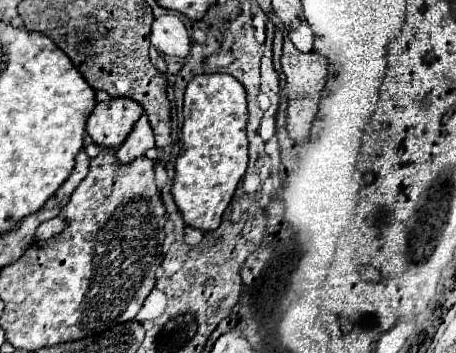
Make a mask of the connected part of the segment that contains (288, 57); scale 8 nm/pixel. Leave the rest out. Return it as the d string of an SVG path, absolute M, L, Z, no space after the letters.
M290 39L284 41L284 51L282 51L282 69L286 73L286 97L288 97L288 109L286 109L286 131L288 135L302 143L308 133L310 133L310 125L316 117L318 111L318 101L320 101L320 93L326 85L326 67L328 67L328 59L324 55L318 55L316 51L310 53L300 53Z

